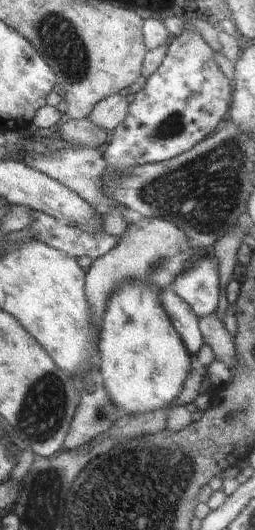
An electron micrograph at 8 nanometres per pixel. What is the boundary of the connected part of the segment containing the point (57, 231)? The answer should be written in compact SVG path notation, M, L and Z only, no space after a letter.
M39 211L32 212L32 219L26 230L51 248L62 250L76 259L87 256L93 261L107 254L122 237L108 235L105 232L88 233L67 224L61 224L57 218Z

